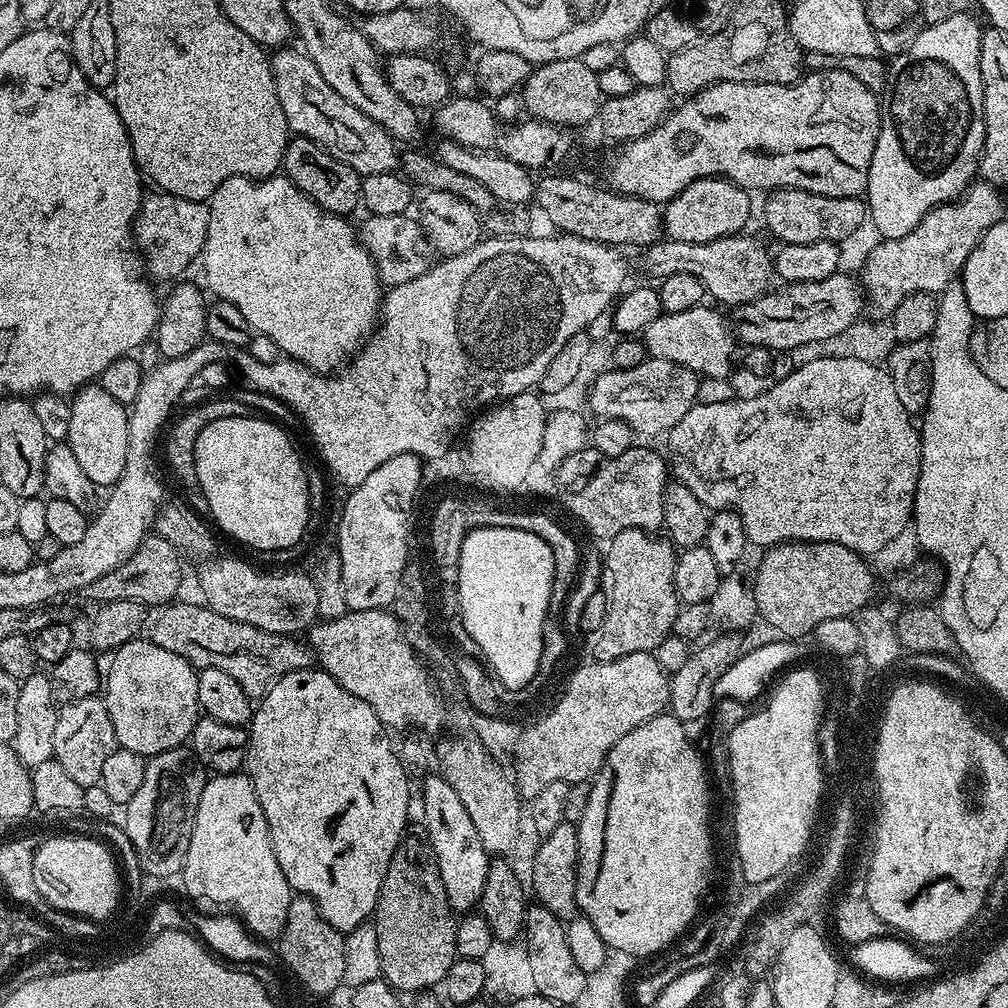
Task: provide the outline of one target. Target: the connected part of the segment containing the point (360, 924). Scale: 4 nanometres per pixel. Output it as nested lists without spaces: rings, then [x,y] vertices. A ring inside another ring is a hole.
[[[290,670],[287,675],[282,678],[278,678],[278,682],[274,686],[274,690],[270,690],[270,694],[266,697],[261,704],[255,705],[254,711],[252,713],[252,721],[250,726],[245,730],[242,737],[242,774],[246,778],[246,782],[250,786],[250,794],[254,798],[254,806],[258,810],[258,818],[262,822],[262,830],[266,834],[266,842],[270,846],[270,858],[274,858],[274,866],[278,870],[278,874],[282,878],[285,889],[291,890],[297,896],[304,896],[311,902],[312,905],[318,910],[318,914],[322,914],[322,922],[326,922],[326,926],[330,926],[330,930],[334,930],[336,935],[343,938],[350,933],[352,933],[355,928],[363,928],[372,919],[372,913],[376,906],[376,891],[378,886],[382,882],[382,878],[386,874],[386,866],[390,862],[390,858],[394,854],[394,846],[398,846],[398,838],[404,831],[406,831],[406,824],[404,824],[404,811],[409,811],[410,808],[410,796],[406,791],[406,786],[404,790],[404,772],[400,769],[400,764],[396,761],[397,753],[384,745],[384,740],[380,737],[380,732],[378,729],[377,721],[373,720],[372,717],[366,714],[366,710],[362,710],[362,706],[358,706],[358,702],[354,702],[350,698],[346,698],[346,694],[342,694],[338,690],[334,690],[330,686],[326,686],[326,682],[322,682],[318,677],[312,675],[306,670]]]

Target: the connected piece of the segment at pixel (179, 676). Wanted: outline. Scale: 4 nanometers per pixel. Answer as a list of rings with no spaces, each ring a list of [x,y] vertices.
[[[133,643],[120,651],[122,652],[104,668],[102,703],[106,710],[106,718],[110,722],[113,745],[119,751],[145,762],[153,756],[161,756],[163,752],[179,749],[190,734],[193,724],[197,723],[192,676],[182,665],[174,662],[174,658],[153,648],[145,648],[143,643]]]

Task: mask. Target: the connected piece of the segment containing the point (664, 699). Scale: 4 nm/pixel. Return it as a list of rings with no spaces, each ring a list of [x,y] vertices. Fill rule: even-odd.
[[[652,652],[626,654],[611,660],[609,664],[592,664],[583,665],[580,674],[572,680],[567,699],[560,704],[550,720],[519,738],[514,759],[514,783],[521,797],[531,798],[538,794],[541,784],[550,786],[550,782],[566,782],[571,786],[591,781],[606,763],[618,738],[630,734],[630,730],[642,726],[642,722],[661,715],[668,708],[670,676],[660,667]]]

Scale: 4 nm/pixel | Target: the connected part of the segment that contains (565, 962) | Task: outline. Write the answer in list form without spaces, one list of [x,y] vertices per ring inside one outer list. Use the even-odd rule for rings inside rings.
[[[532,906],[524,913],[524,926],[528,935],[528,973],[527,979],[532,979],[535,995],[544,996],[548,1000],[558,1002],[562,1006],[575,1005],[577,998],[582,995],[582,990],[588,981],[588,973],[578,970],[578,962],[570,954],[570,946],[566,943],[565,921],[554,918],[550,910],[539,906]]]

